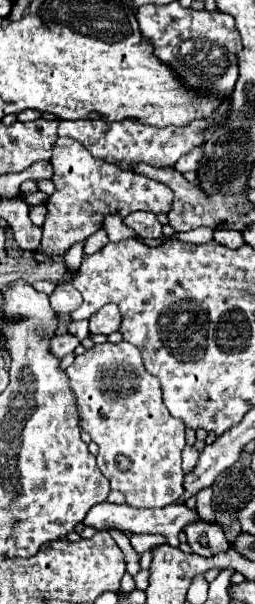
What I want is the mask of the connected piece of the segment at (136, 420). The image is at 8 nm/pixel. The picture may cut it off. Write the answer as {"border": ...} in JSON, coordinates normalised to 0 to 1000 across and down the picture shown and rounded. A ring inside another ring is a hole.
{"border":[[[494,563],[463,570],[376,570],[322,589],[298,589],[290,603],[259,609],[259,623],[306,669],[306,705],[314,712],[345,715],[384,735],[384,775],[431,795],[439,811],[471,811],[494,821],[494,834],[525,841],[643,841],[690,834],[698,825],[722,818],[722,785],[706,775],[706,752],[729,738],[722,702],[667,689],[659,675],[635,666],[620,626],[588,623],[557,609],[541,576],[510,573]]]}

